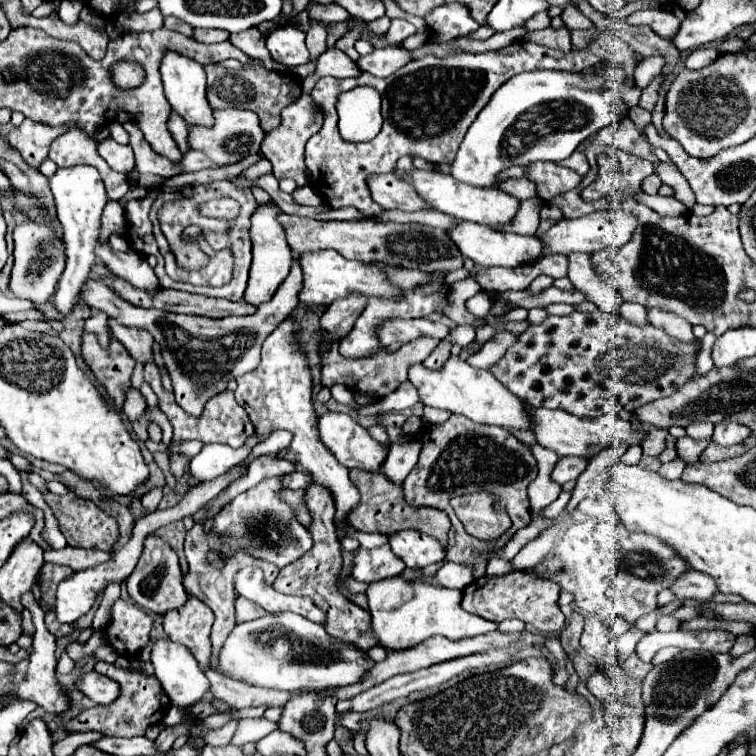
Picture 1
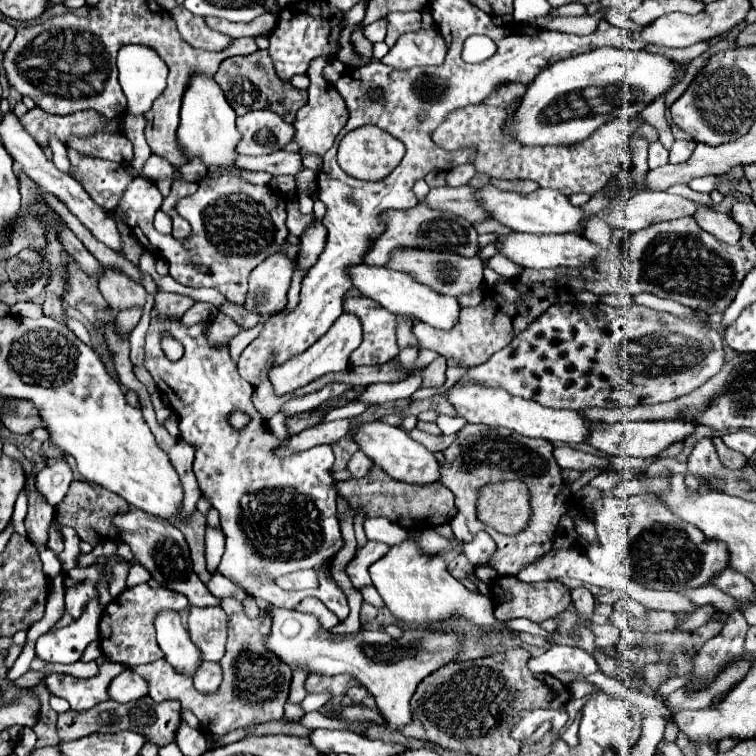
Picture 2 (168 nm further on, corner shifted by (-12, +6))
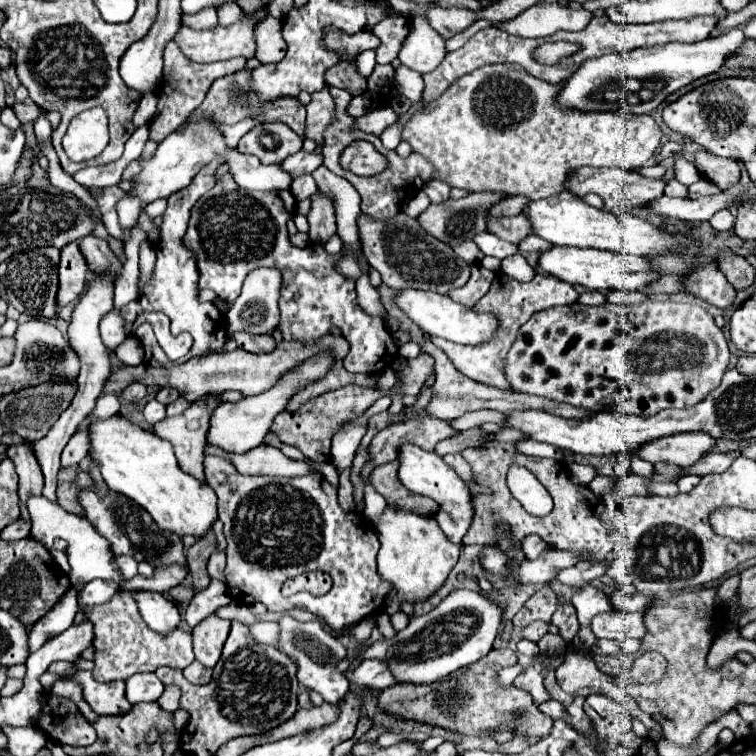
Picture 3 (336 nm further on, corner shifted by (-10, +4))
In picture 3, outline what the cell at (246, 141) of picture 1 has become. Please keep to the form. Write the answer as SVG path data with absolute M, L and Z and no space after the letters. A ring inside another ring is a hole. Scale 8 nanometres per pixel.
M260 123L240 139L238 149L270 165L298 153L302 149L302 139L286 123Z

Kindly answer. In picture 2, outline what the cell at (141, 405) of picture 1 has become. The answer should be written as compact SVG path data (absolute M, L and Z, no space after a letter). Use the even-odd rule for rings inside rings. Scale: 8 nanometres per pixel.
M138 307L132 309L132 311L120 311L118 327L122 327L122 331L126 333L126 331L130 331L130 329L134 329L138 325L140 317L142 317L142 309L138 309Z

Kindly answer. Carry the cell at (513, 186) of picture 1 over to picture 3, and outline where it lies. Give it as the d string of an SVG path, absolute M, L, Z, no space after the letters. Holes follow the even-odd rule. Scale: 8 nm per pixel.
M508 195L504 199L500 199L496 205L492 205L492 215L518 215L522 213L522 209L526 209L526 203L530 201L530 197L526 195Z

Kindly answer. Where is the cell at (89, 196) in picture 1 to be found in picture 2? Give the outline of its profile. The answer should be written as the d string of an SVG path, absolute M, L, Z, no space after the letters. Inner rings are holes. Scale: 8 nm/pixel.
M50 139L48 147L52 149L52 163L54 163L60 171L70 173L70 161L68 161L68 157L66 157L66 145L60 143L58 139Z

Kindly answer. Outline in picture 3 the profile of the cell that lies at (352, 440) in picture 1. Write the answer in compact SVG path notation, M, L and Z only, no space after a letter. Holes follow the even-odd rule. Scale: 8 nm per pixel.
M404 443L398 449L398 479L402 481L402 485L418 495L424 497L432 497L439 505L439 509L434 516L442 533L446 535L446 539L450 543L460 543L462 537L466 535L470 521L472 521L472 509L470 509L470 491L464 485L464 481L454 473L452 467L448 467L440 455L436 453L426 453L422 449L418 449L418 445L412 443Z

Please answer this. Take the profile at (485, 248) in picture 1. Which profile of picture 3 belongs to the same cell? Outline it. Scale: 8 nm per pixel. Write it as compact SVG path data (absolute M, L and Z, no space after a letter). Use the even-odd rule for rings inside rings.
M550 247L548 251L540 253L538 269L546 275L560 277L562 281L570 281L572 285L584 285L588 289L638 291L640 287L658 277L652 263L644 257L614 251L598 251L598 249L578 249L578 247Z

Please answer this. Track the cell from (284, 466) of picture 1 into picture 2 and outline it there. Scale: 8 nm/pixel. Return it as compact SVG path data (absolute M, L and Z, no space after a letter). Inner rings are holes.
M208 527L206 529L206 559L208 559L208 571L210 573L218 571L222 553L224 553L224 533Z

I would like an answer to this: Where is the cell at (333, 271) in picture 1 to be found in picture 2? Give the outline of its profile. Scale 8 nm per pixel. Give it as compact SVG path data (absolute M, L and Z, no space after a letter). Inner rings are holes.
M356 265L350 269L350 277L354 281L354 287L374 301L378 301L384 309L396 313L396 315L412 315L414 319L428 323L436 329L452 329L456 325L456 319L460 317L460 305L456 297L446 297L438 291L434 291L428 285L416 283L410 275L404 275L400 271L392 271L388 267L368 267L368 265Z

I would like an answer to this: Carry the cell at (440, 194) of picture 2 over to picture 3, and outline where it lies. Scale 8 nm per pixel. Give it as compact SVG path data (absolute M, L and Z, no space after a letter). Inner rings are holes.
M486 215L486 231L494 233L496 237L510 241L510 243L520 243L524 235L530 235L530 225L526 225L526 217L516 215L516 217L492 217Z

